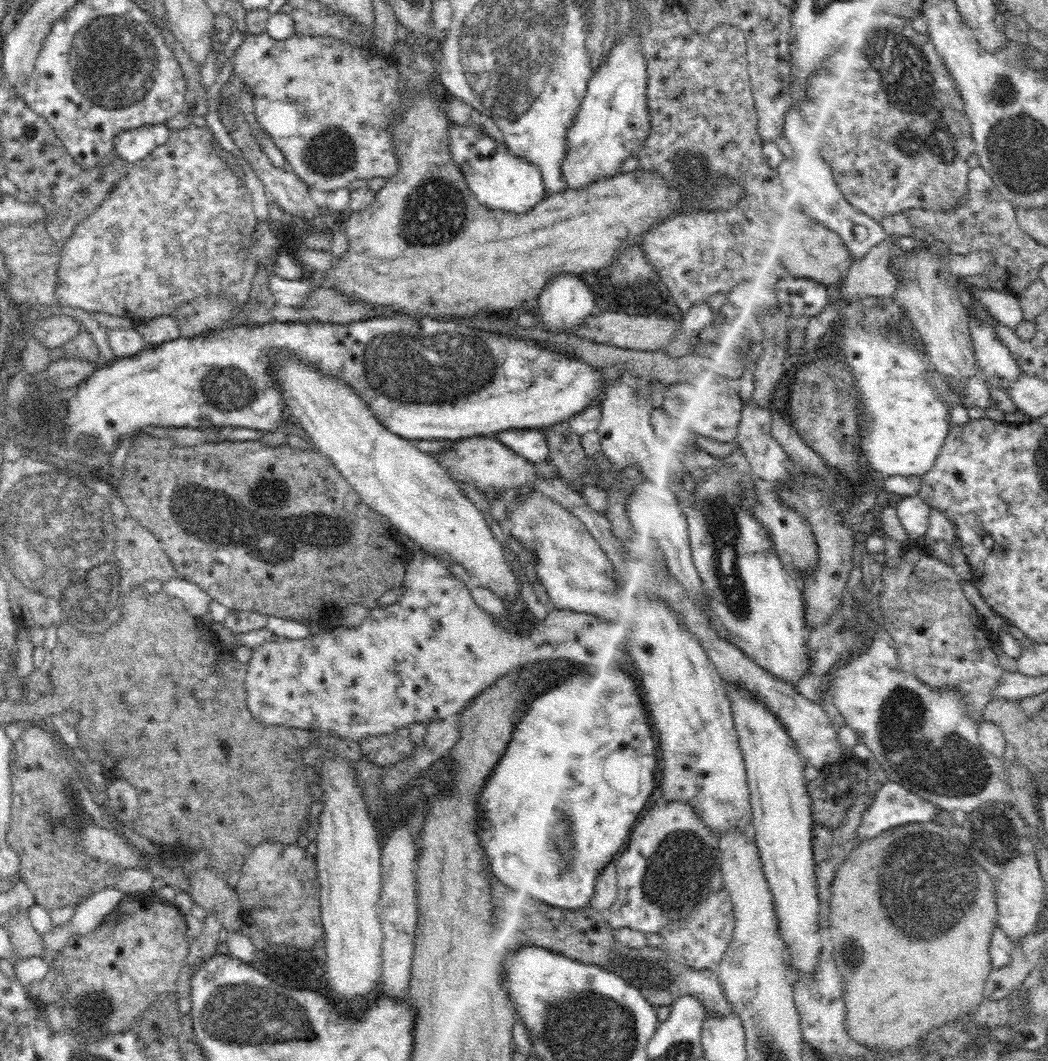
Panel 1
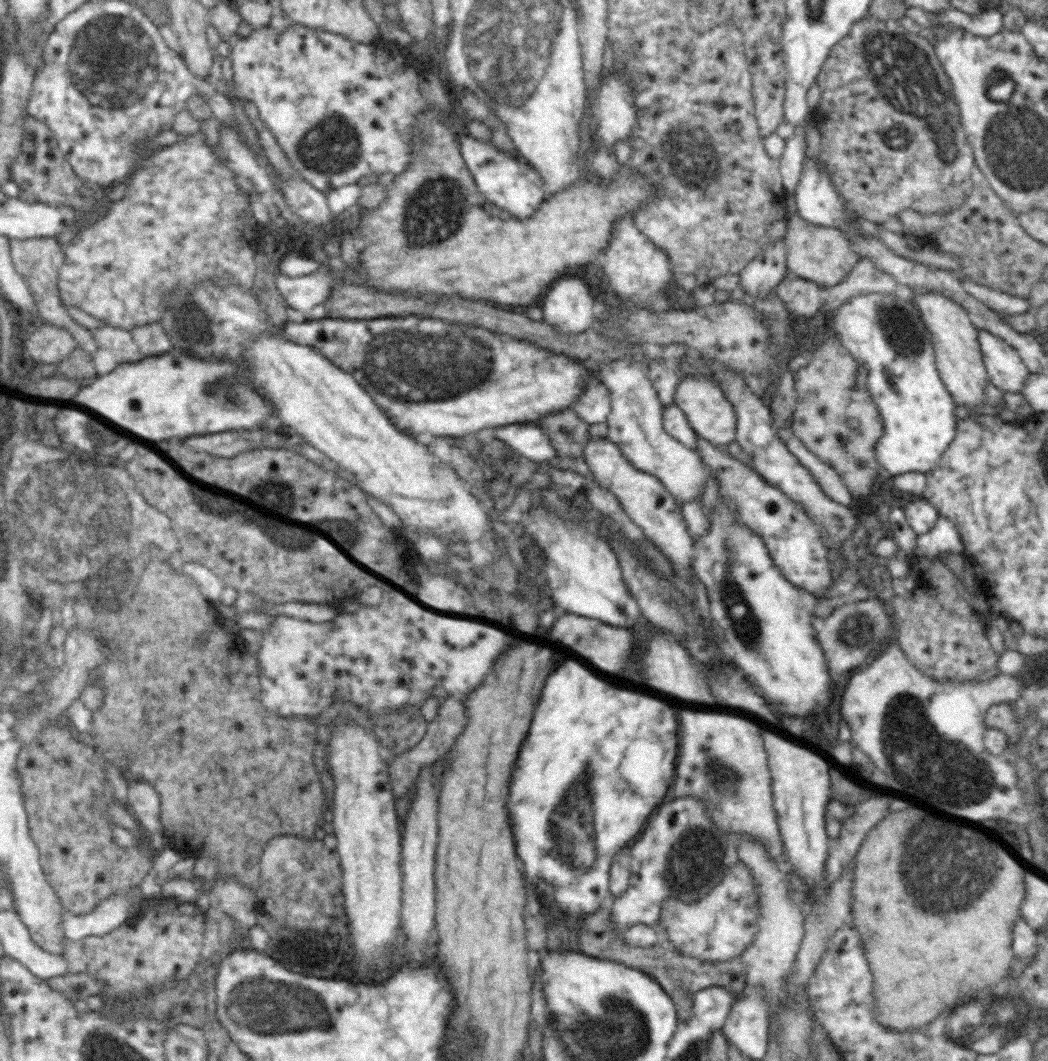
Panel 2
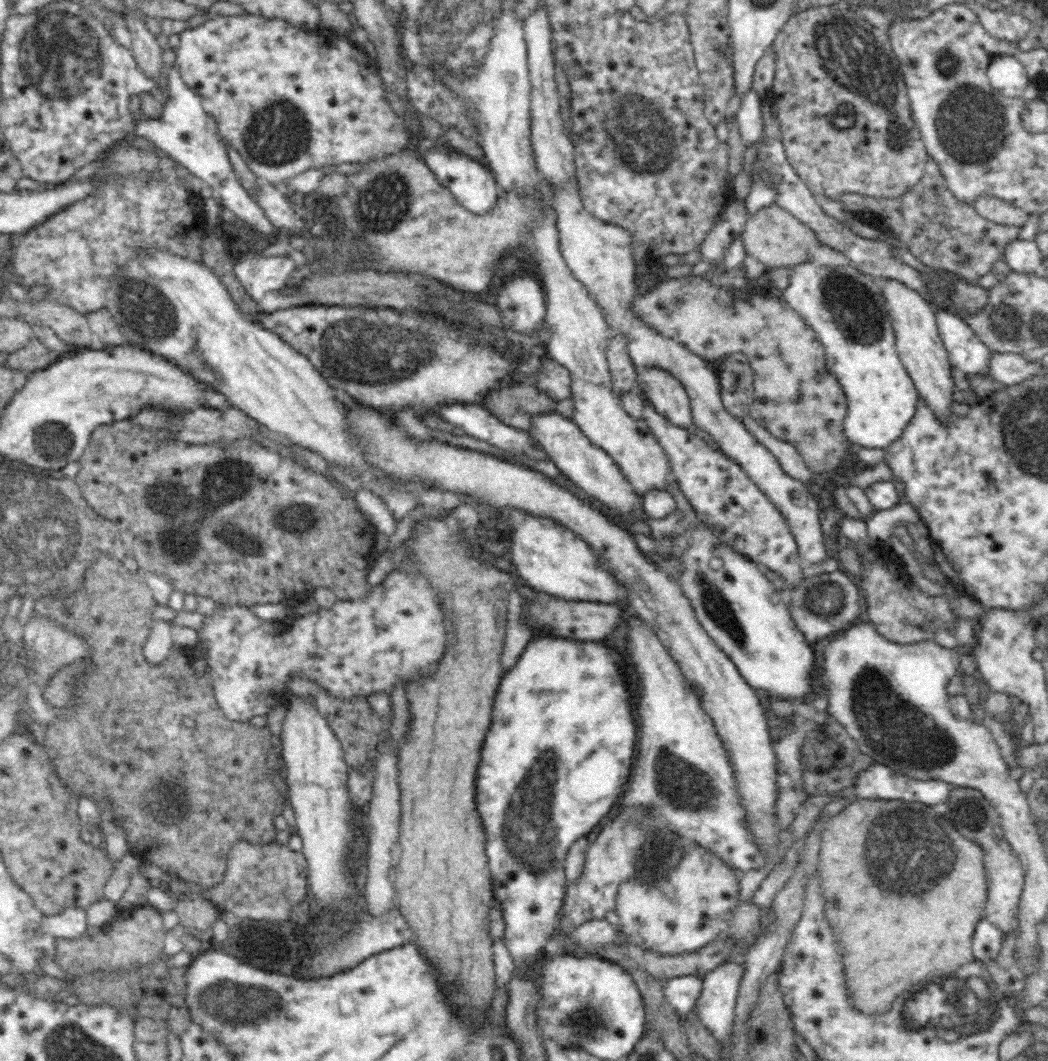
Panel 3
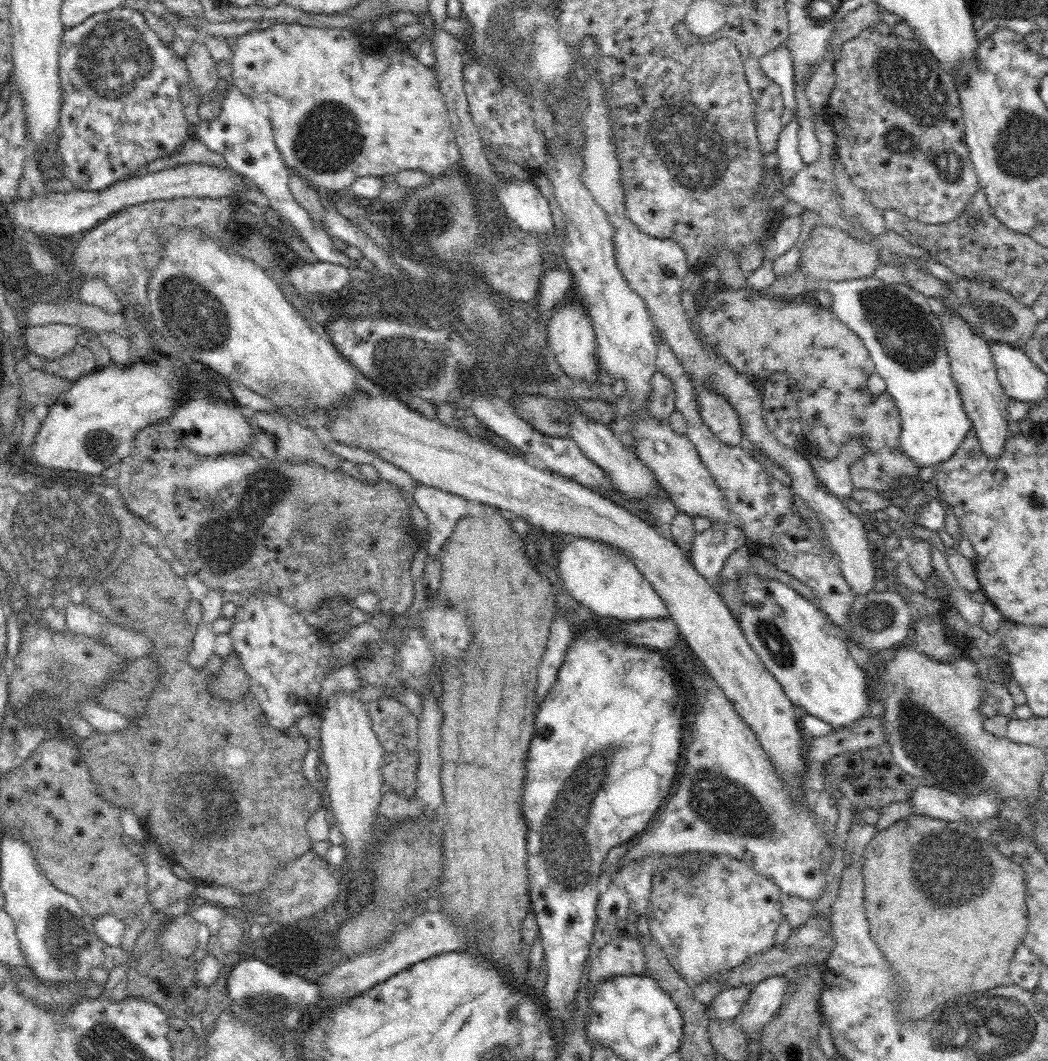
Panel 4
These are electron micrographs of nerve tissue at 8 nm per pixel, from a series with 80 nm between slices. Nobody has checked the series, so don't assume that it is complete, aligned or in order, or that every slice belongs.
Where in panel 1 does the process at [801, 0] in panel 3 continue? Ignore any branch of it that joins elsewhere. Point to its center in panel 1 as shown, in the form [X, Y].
[904, 1]

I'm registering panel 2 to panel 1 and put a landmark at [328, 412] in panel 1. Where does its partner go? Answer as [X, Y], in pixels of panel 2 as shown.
[332, 413]

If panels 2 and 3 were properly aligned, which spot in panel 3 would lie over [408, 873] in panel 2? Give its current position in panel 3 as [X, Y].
[368, 870]

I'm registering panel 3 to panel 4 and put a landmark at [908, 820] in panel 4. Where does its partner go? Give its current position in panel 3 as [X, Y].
[870, 800]

